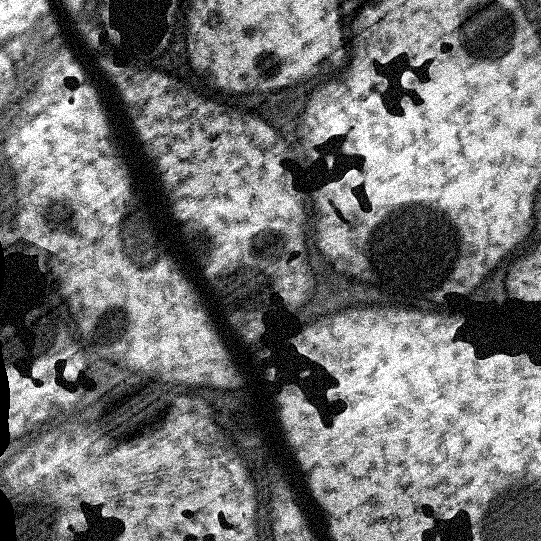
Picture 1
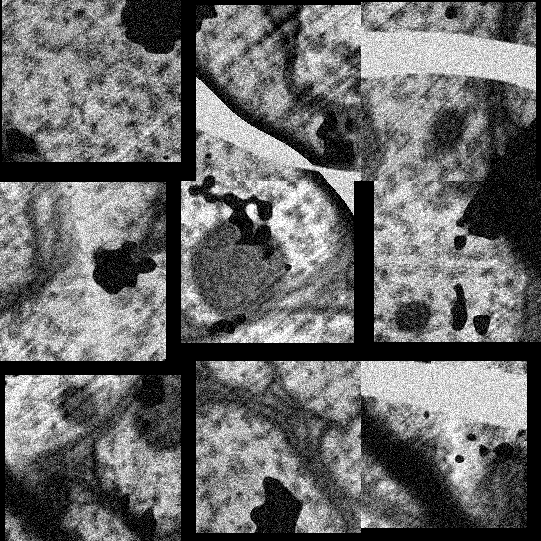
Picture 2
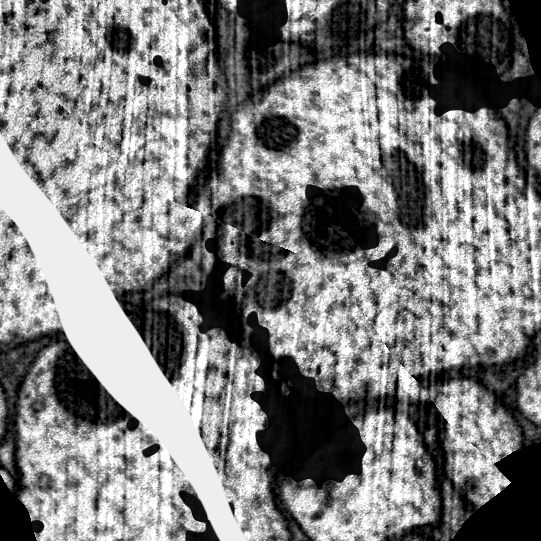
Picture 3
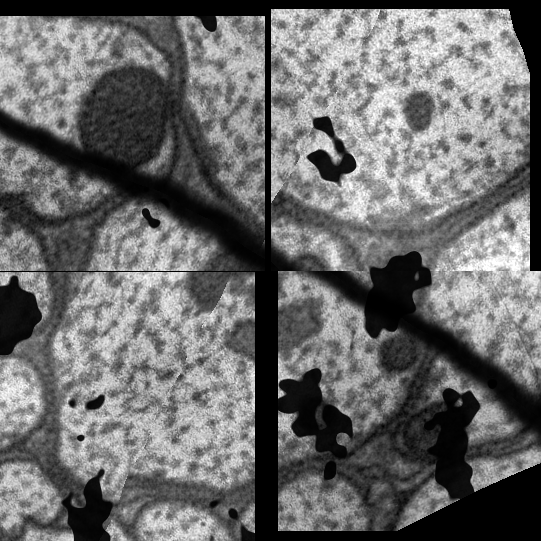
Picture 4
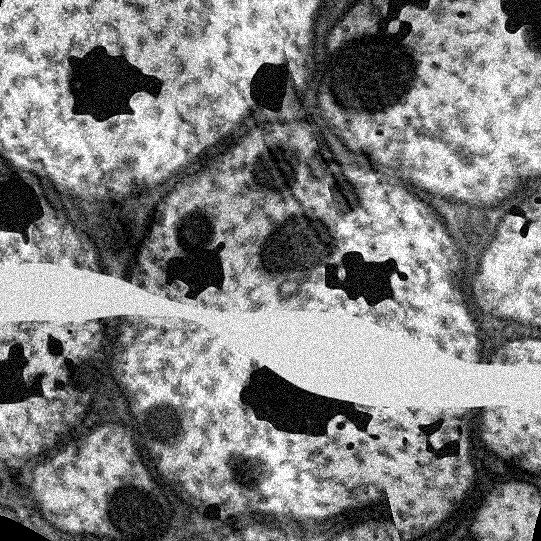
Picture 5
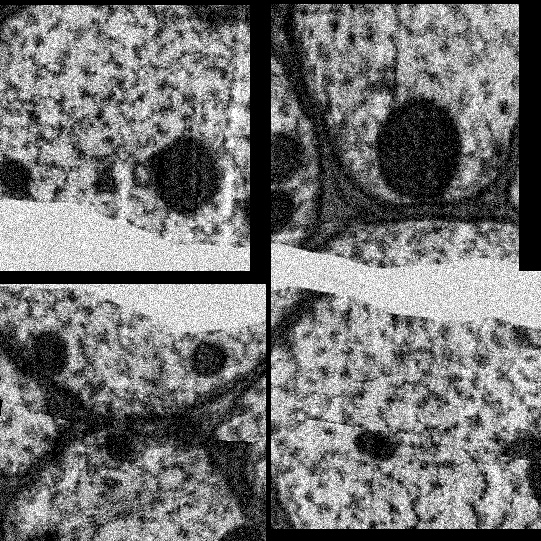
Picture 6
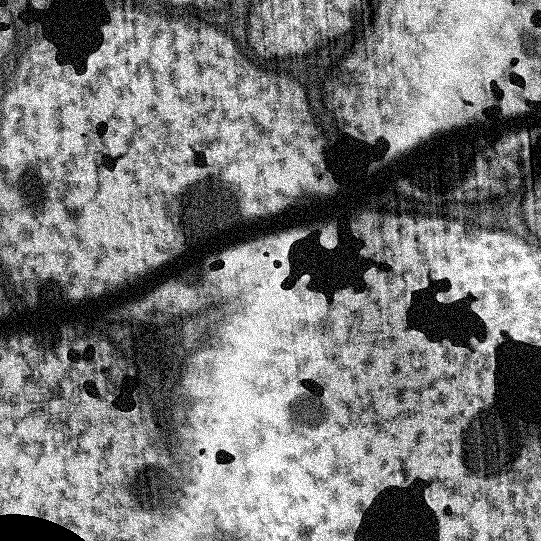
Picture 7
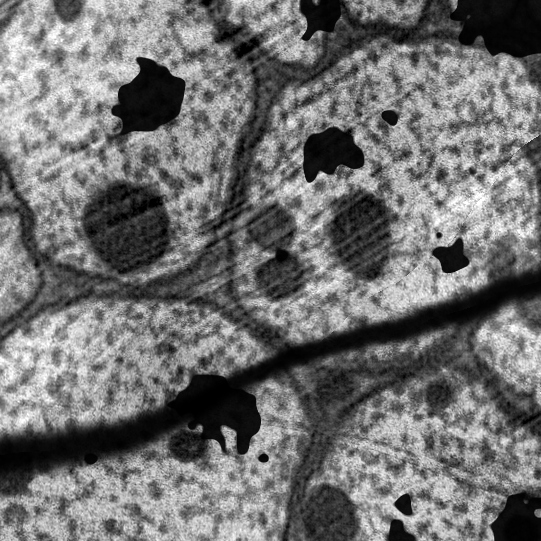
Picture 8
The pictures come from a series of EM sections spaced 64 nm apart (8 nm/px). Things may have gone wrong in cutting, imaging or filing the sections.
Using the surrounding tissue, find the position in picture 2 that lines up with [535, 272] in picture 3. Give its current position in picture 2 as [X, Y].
[294, 471]

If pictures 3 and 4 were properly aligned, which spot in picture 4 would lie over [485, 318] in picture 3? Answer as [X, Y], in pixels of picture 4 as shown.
[106, 436]

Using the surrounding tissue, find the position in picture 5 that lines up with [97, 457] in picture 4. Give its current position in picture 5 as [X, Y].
[436, 486]

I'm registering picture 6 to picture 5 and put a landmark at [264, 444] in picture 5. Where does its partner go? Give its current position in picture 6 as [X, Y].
[43, 167]

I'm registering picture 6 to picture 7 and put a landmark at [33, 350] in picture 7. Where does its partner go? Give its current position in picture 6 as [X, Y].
[104, 461]

